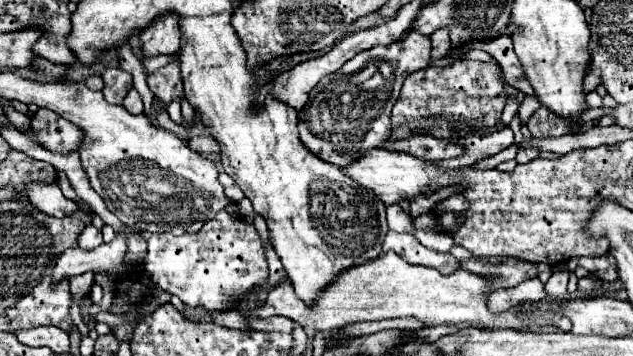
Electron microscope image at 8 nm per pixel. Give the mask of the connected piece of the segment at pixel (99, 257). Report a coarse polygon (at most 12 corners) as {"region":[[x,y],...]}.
{"region":[[126,235],[84,251],[60,253],[52,283],[124,263]]}

